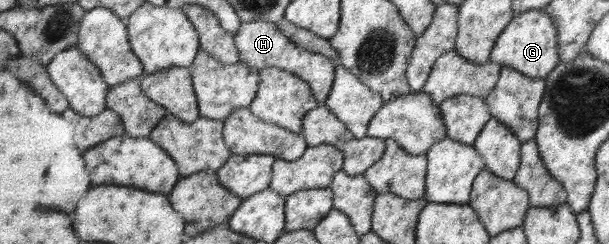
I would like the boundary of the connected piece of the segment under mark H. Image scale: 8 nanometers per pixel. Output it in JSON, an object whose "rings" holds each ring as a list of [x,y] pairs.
{"rings":[[[247,22],[242,23],[241,28],[235,34],[236,44],[239,47],[241,60],[257,68],[260,72],[265,68],[277,67],[298,75],[310,86],[315,102],[323,105],[329,97],[334,85],[334,66],[336,62],[331,62],[324,58],[322,54],[313,53],[299,47],[289,35],[279,29],[275,22]]]}

